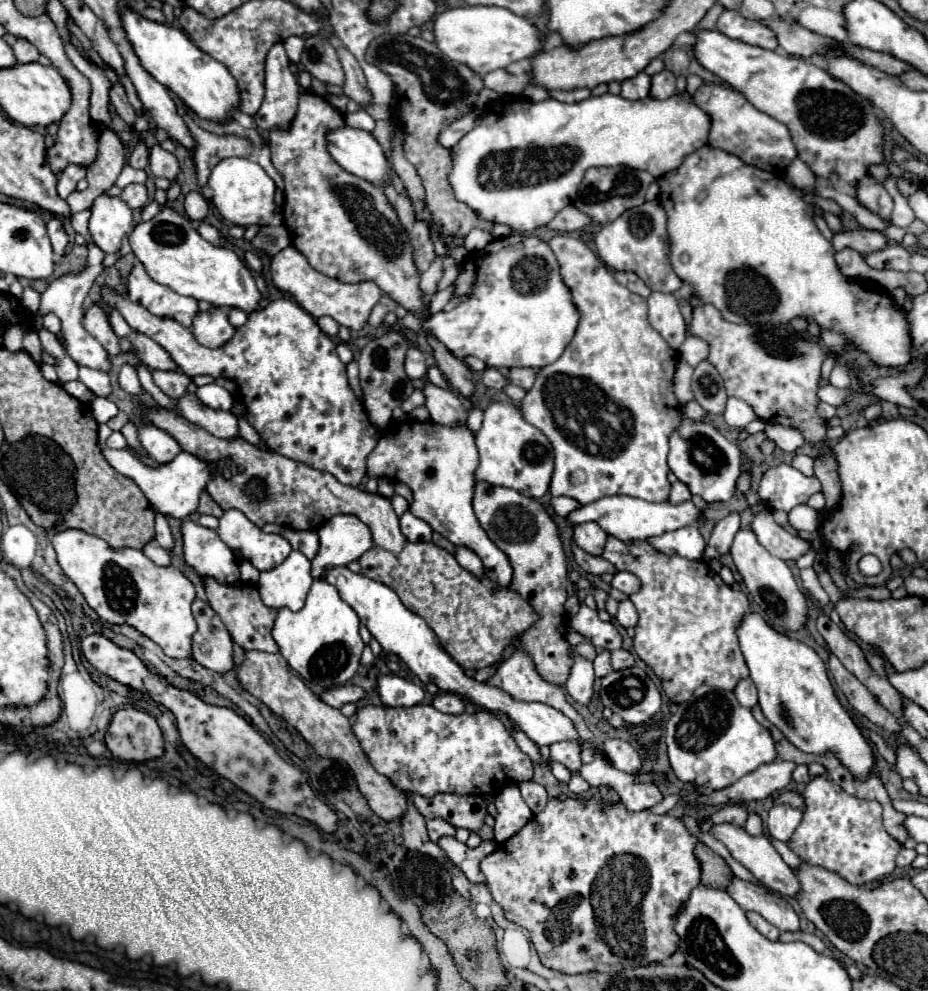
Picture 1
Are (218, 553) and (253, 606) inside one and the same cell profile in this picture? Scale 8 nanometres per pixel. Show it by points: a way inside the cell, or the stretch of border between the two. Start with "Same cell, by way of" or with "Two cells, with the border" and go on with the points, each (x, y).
Two cells, with the border (202, 577), (212, 577), (221, 583), (236, 583), (241, 581)

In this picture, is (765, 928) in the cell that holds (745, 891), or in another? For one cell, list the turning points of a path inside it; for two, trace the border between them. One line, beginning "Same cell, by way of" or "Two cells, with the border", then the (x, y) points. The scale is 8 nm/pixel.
Two cells, with the border (745, 911), (758, 912), (758, 914), (761, 914), (768, 922), (771, 922), (772, 924), (774, 924), (774, 926), (777, 926), (781, 930), (781, 932)

